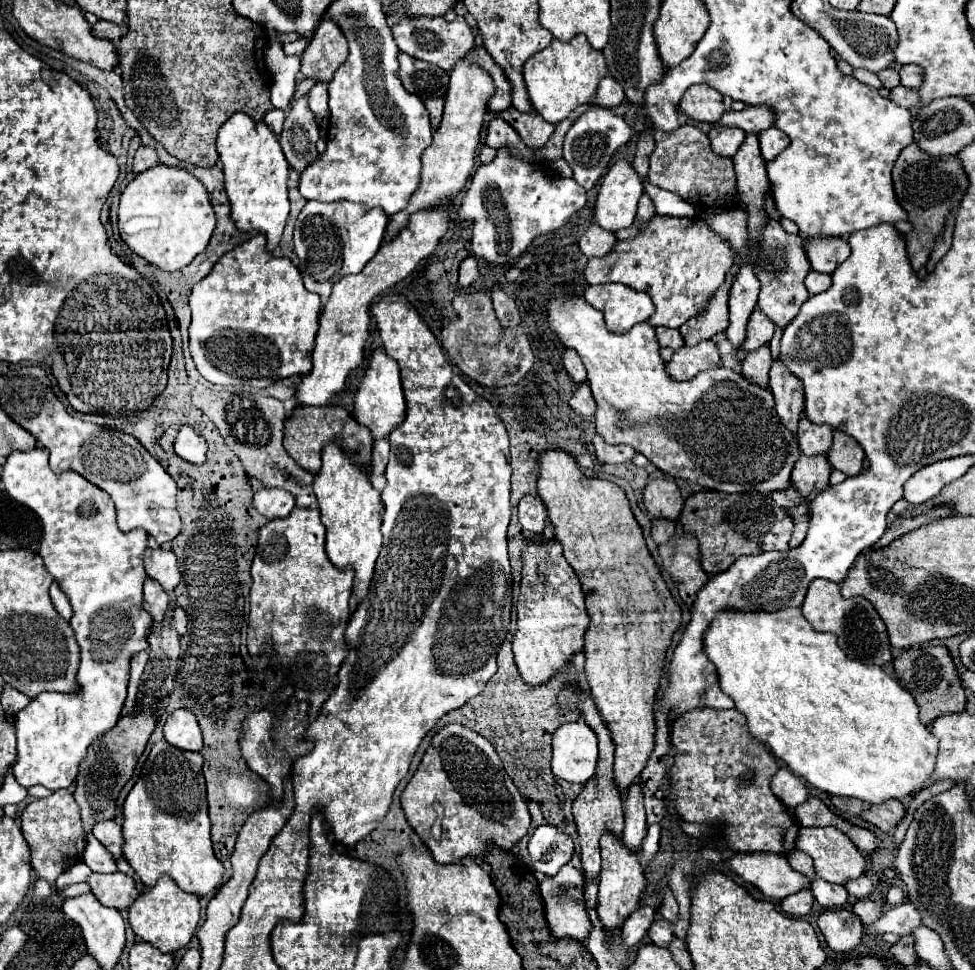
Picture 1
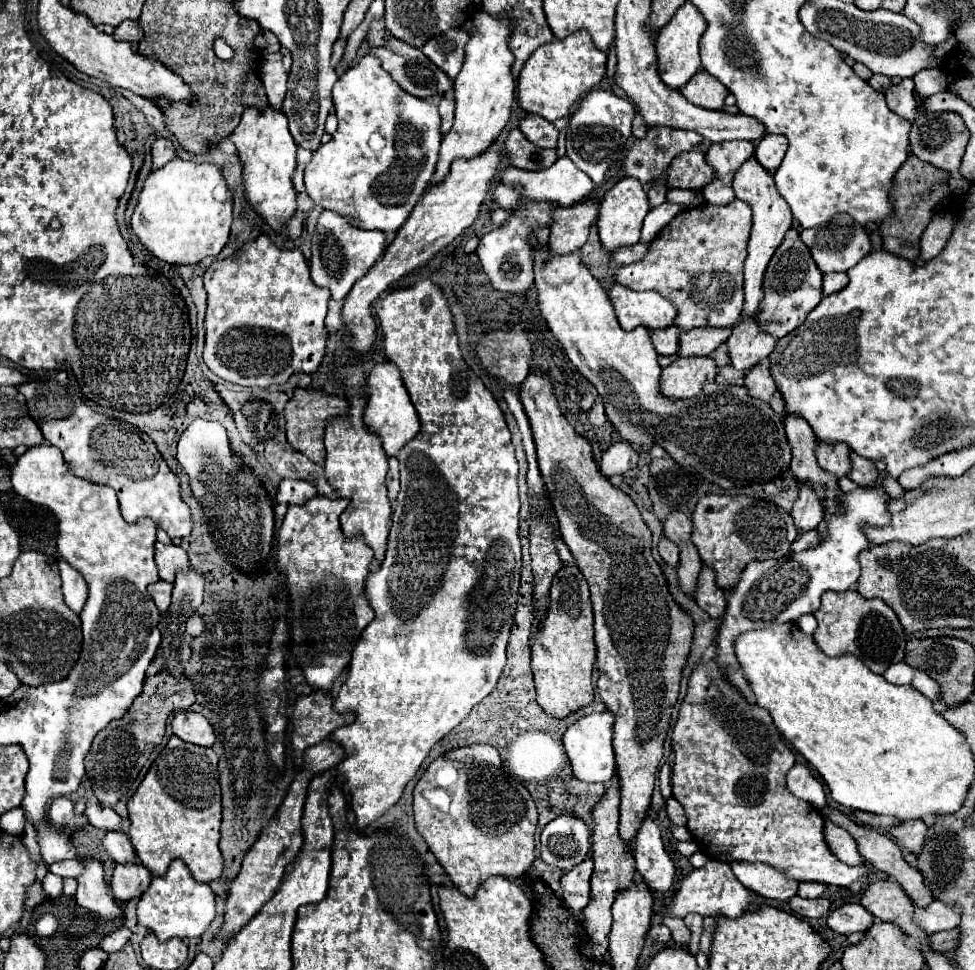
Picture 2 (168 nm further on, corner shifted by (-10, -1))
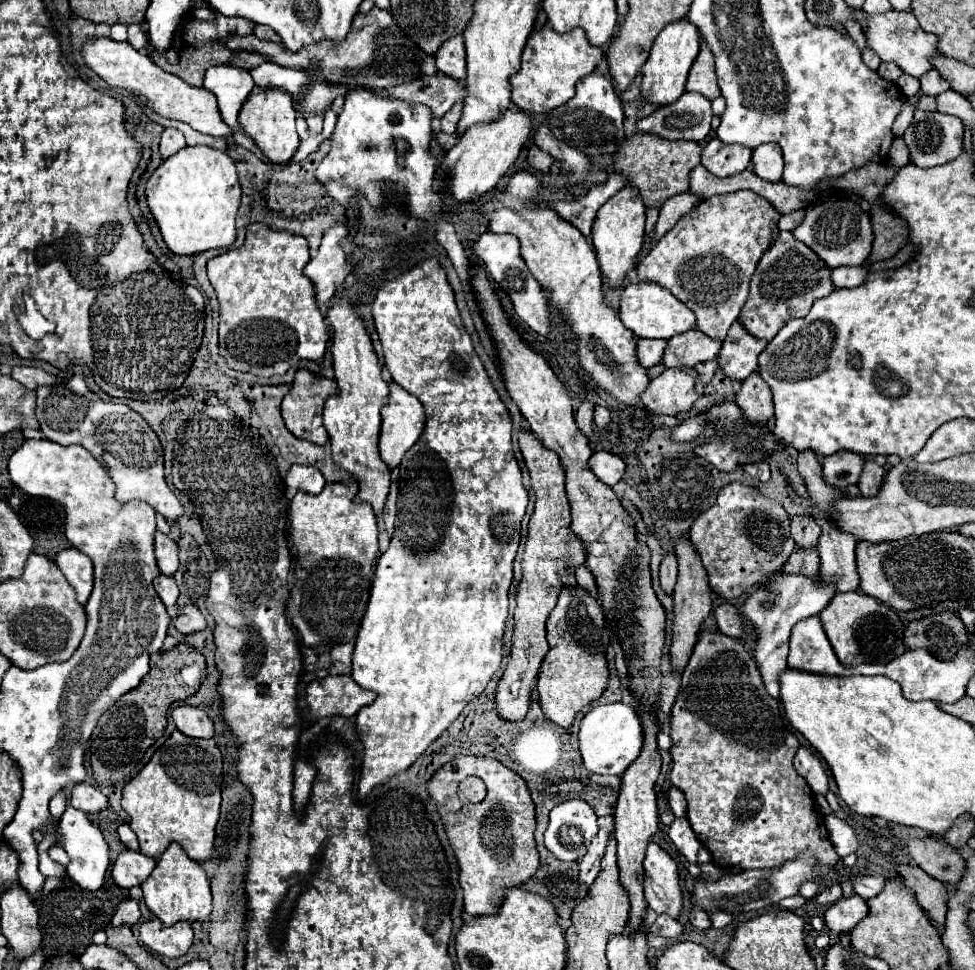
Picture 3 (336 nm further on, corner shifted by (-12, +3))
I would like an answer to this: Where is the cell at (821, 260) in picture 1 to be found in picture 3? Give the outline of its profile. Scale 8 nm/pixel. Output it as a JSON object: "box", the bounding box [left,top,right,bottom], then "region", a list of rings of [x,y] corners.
{"box":[793,200,873,268],"region":[[[851,200],[815,202],[805,208],[805,218],[793,230],[793,236],[803,244],[807,244],[815,254],[819,254],[819,258],[823,258],[829,268],[857,266],[863,264],[871,252],[873,244],[871,216],[863,212],[857,202]]]}

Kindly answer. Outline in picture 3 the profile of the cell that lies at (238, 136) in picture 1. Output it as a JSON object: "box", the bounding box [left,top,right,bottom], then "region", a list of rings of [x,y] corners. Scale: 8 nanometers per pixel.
{"box":[239,88,299,164],"region":[[[255,88],[249,94],[249,98],[243,102],[239,112],[239,124],[273,164],[287,164],[299,146],[299,138],[295,130],[293,98],[289,92],[281,88],[263,88],[263,92],[259,90],[261,88]]]}

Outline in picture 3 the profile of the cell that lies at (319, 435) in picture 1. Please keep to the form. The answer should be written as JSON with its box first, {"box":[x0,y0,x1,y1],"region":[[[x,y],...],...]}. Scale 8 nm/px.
{"box":[283,370,337,446],"region":[[[299,370],[295,374],[293,386],[291,386],[289,394],[283,398],[283,420],[285,420],[285,426],[293,434],[297,434],[297,438],[303,438],[303,440],[319,444],[319,446],[327,444],[327,430],[321,424],[321,410],[323,410],[325,400],[331,394],[335,394],[335,390],[337,390],[335,386],[337,386],[335,380],[329,380],[319,374],[311,374],[309,370]]]}

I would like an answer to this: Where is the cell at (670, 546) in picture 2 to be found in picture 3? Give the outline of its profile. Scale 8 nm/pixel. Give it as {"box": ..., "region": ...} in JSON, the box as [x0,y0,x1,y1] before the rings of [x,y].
{"box":[661,554,677,594],"region":[[[667,554],[661,562],[661,588],[665,594],[673,594],[673,586],[677,582],[677,560],[673,554]]]}

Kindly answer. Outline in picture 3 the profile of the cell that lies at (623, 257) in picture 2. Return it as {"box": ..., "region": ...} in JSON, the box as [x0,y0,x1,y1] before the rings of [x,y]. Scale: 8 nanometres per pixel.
{"box":[651,192,701,242],"region":[[[691,192],[677,194],[677,196],[669,198],[669,200],[663,204],[661,212],[659,212],[659,220],[657,220],[657,226],[655,226],[655,236],[653,236],[651,242],[659,240],[663,234],[667,234],[667,232],[677,224],[677,220],[679,220],[681,216],[689,214],[699,202],[701,202],[701,198],[695,196],[695,194],[691,194]]]}

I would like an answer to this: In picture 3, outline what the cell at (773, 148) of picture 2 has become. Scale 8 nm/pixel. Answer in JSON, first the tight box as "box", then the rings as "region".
{"box":[753,144,783,182],"region":[[[761,144],[753,150],[753,172],[767,180],[767,182],[779,182],[783,176],[783,154],[773,144]]]}

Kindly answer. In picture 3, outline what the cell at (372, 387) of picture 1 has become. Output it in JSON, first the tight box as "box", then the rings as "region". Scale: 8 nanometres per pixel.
{"box":[379,382,425,468],"region":[[[389,382],[389,404],[381,410],[379,454],[389,468],[397,468],[405,452],[419,440],[425,426],[425,412],[421,402],[407,390]]]}

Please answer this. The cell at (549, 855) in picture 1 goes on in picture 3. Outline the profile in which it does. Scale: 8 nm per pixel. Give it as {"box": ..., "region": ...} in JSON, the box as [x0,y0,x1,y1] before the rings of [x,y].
{"box":[545,798,597,862],"region":[[[575,798],[551,810],[545,846],[559,860],[573,862],[585,856],[593,834],[597,834],[597,816],[585,800]]]}

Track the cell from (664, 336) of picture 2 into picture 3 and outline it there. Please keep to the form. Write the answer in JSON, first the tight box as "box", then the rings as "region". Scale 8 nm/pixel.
{"box":[637,338,665,368],"region":[[[639,338],[637,340],[637,360],[641,362],[643,368],[651,368],[661,362],[661,354],[665,350],[665,342],[649,340],[649,338]]]}

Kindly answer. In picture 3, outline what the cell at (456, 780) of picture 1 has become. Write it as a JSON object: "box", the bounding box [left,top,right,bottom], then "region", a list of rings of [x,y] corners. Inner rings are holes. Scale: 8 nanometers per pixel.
{"box":[429,756,539,916],"region":[[[457,756],[453,762],[445,764],[435,776],[433,782],[429,782],[429,794],[437,802],[437,810],[445,822],[445,830],[449,836],[449,842],[455,850],[455,856],[459,860],[461,868],[461,888],[465,892],[465,912],[469,916],[493,916],[497,914],[497,908],[505,900],[505,894],[513,886],[521,886],[525,880],[529,880],[537,868],[539,868],[539,854],[533,840],[535,830],[535,804],[531,800],[529,788],[523,782],[521,776],[517,776],[513,770],[505,768],[501,762],[485,756]],[[465,776],[481,776],[487,784],[487,798],[481,804],[467,804],[461,802],[457,796],[457,786]]]}

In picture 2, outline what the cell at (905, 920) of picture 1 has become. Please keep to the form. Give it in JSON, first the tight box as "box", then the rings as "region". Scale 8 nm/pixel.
{"box":[913,900,959,934],"region":[[[933,900],[925,908],[915,904],[913,924],[917,924],[925,934],[953,930],[959,924],[959,908],[957,906],[947,906],[947,904],[937,902],[937,900]]]}

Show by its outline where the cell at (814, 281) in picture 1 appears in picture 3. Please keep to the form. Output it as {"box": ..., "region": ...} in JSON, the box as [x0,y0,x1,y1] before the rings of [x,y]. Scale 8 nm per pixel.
{"box":[831,264,869,288],"region":[[[869,264],[863,266],[841,266],[835,268],[831,274],[831,280],[835,288],[855,288],[861,286],[867,280],[869,274]]]}

